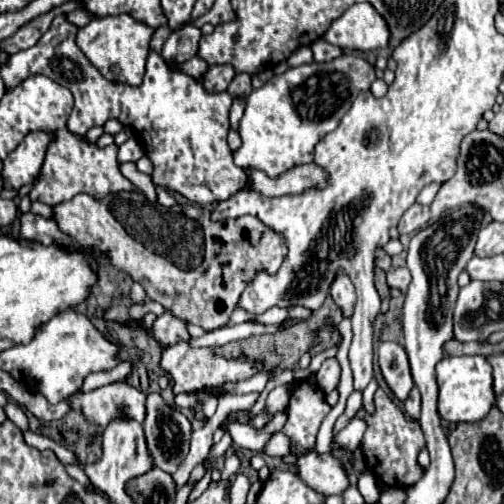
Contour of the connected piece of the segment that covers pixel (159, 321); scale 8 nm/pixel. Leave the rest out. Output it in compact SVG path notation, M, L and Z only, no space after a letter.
M165 311L163 315L159 315L153 325L151 325L151 331L149 335L159 341L161 345L169 347L169 345L175 345L179 341L189 341L189 333L187 333L187 321L175 317L173 313Z

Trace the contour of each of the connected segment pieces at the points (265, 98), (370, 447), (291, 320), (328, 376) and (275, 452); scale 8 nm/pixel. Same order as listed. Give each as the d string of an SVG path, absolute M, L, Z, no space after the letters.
M341 55L329 63L291 67L287 73L273 75L261 89L255 89L247 97L245 113L239 121L243 143L233 153L235 165L277 177L295 165L313 163L313 149L319 139L337 129L357 93L367 91L373 81L373 65L353 55Z
M383 389L375 391L373 397L375 413L367 413L363 407L355 413L357 419L363 419L367 423L361 451L367 459L367 469L377 475L385 485L391 487L409 487L421 479L421 467L417 465L417 455L426 446L423 431L419 421L407 419L405 413L387 397Z
M293 307L293 309L289 311L289 317L283 321L281 329L287 329L287 327L291 327L291 325L297 325L297 323L309 319L309 317L311 317L311 311L309 311L309 309L305 309L305 307Z
M327 359L321 369L317 371L317 385L325 391L325 393L331 393L333 389L337 389L339 385L339 377L341 377L341 367L337 363L337 359Z
M275 433L263 451L273 457L283 457L289 453L289 439L283 433Z

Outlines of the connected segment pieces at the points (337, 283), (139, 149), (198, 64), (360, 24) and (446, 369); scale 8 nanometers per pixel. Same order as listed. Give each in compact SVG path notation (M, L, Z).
M339 273L337 279L333 281L333 285L331 285L331 297L339 305L339 309L343 311L343 317L351 317L353 315L355 287L353 287L351 279L345 273Z
M131 137L129 141L125 141L121 147L119 147L119 163L135 163L137 159L141 159L145 155L145 149L143 149L143 143L137 139L137 137Z
M195 55L193 59L189 59L189 61L181 67L181 71L187 73L187 75L191 75L193 79L201 79L201 77L205 75L205 69L209 69L209 65L207 65L205 61L201 61L199 55Z
M369 3L351 5L323 35L323 39L331 45L359 51L383 49L389 45L389 37L391 33L385 19Z
M447 355L437 363L439 417L451 423L475 423L495 405L491 365L481 355Z

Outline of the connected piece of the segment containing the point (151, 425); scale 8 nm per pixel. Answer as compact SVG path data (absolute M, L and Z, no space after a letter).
M159 393L147 395L147 417L143 423L153 465L175 473L189 451L191 421L167 407Z

